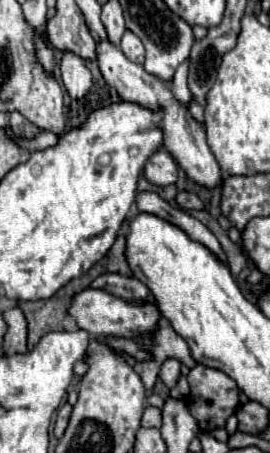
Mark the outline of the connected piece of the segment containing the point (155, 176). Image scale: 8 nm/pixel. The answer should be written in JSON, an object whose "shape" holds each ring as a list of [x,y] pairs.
{"shape":[[[161,148],[145,164],[145,178],[157,186],[169,186],[177,182],[177,164],[173,156]]]}

